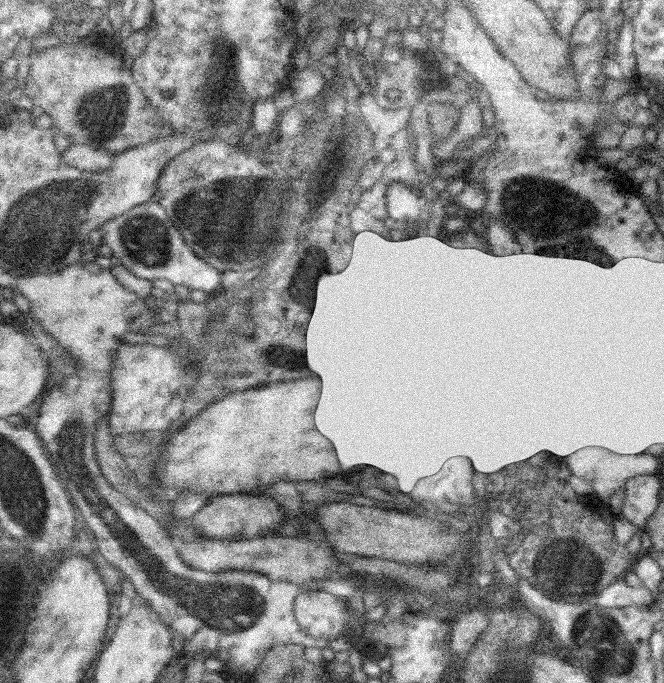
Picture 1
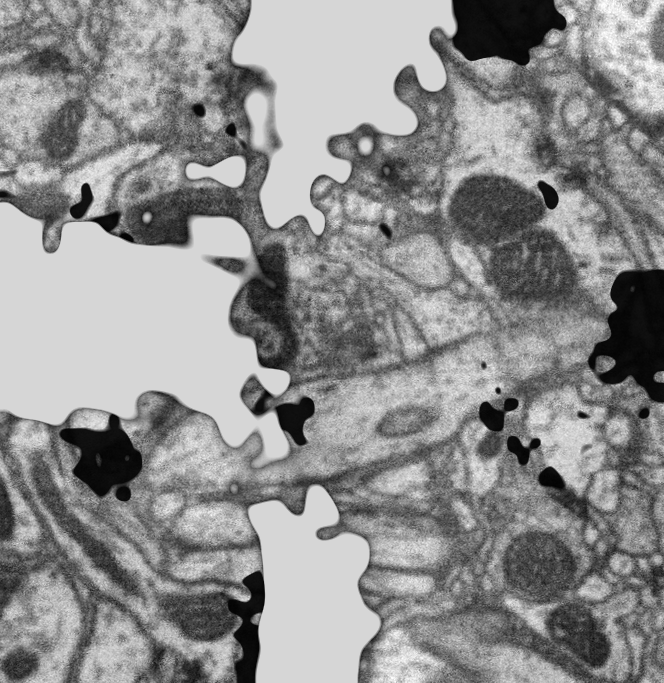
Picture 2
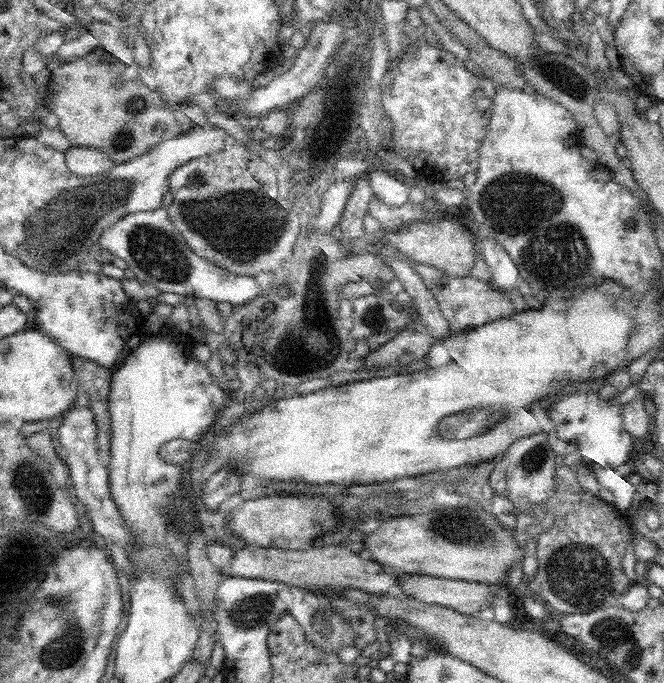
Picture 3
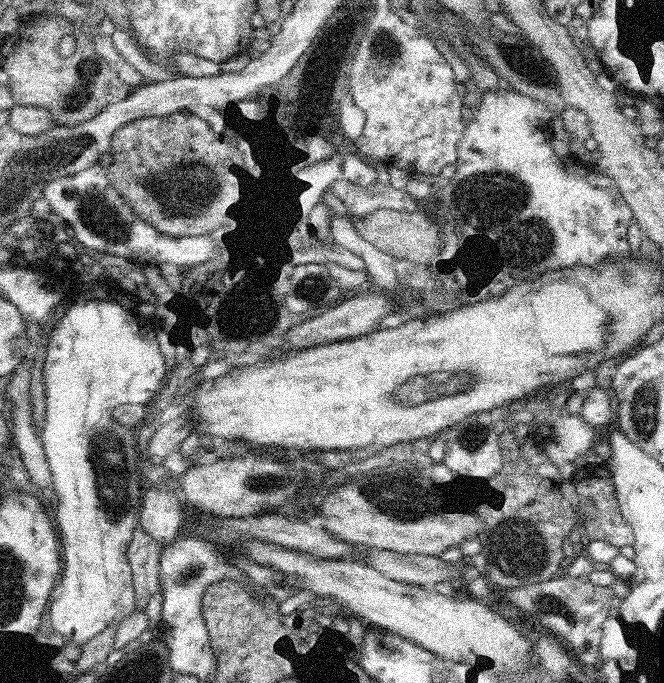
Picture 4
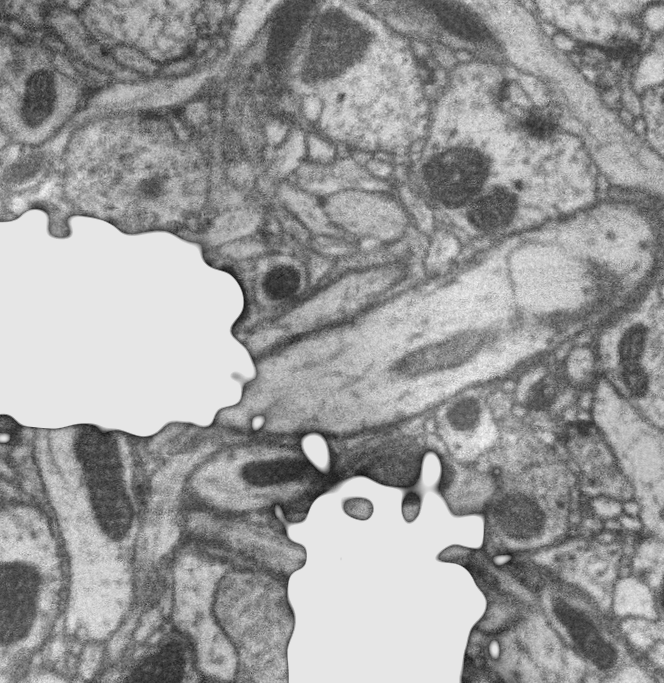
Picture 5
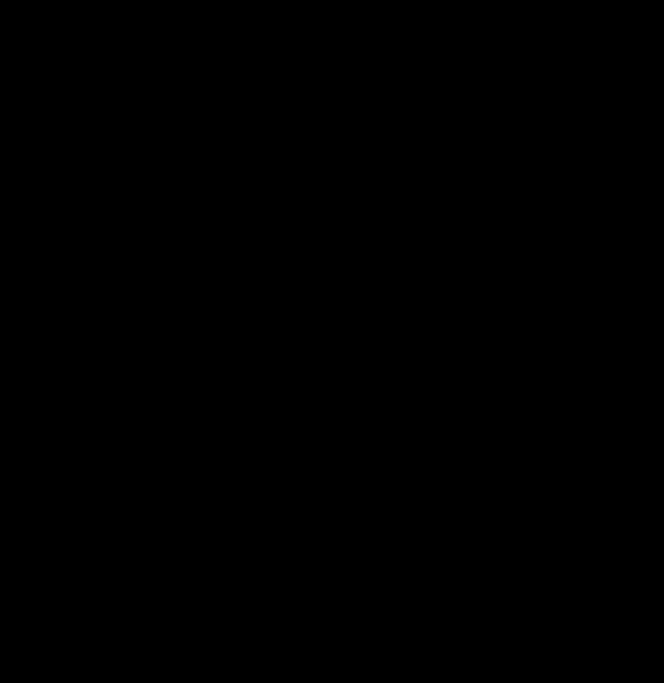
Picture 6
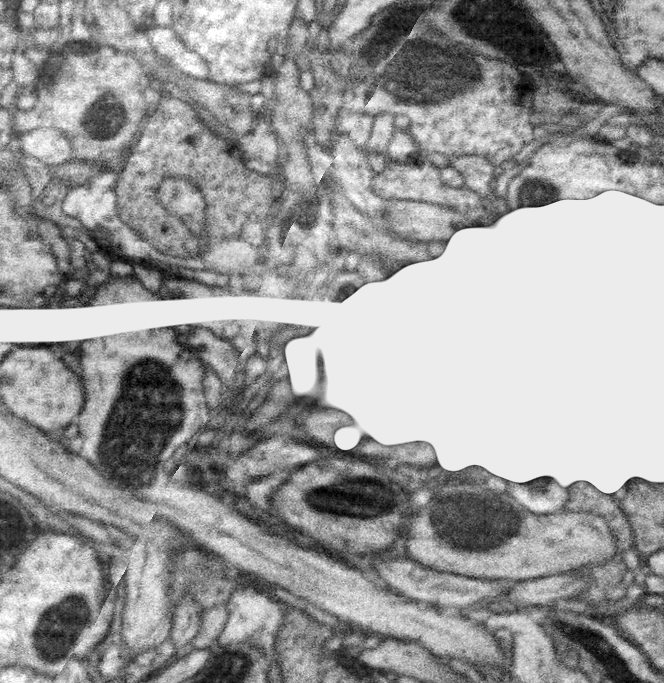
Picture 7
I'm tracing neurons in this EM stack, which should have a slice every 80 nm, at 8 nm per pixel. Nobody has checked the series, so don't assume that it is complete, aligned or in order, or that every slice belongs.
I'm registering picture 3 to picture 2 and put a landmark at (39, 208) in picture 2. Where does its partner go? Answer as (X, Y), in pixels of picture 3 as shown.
(95, 200)

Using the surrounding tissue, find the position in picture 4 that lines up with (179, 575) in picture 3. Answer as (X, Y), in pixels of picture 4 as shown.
(116, 537)

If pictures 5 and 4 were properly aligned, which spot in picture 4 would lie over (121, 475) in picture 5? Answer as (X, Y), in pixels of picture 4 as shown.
(126, 468)

